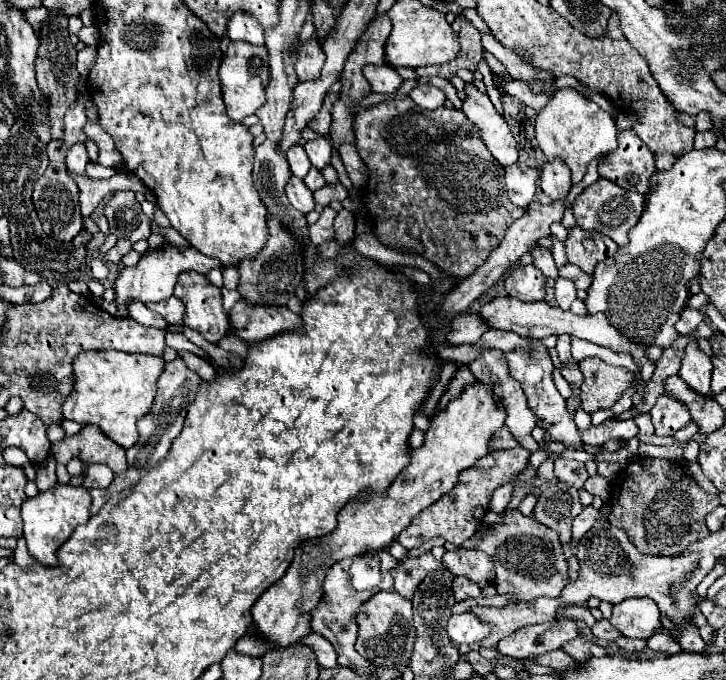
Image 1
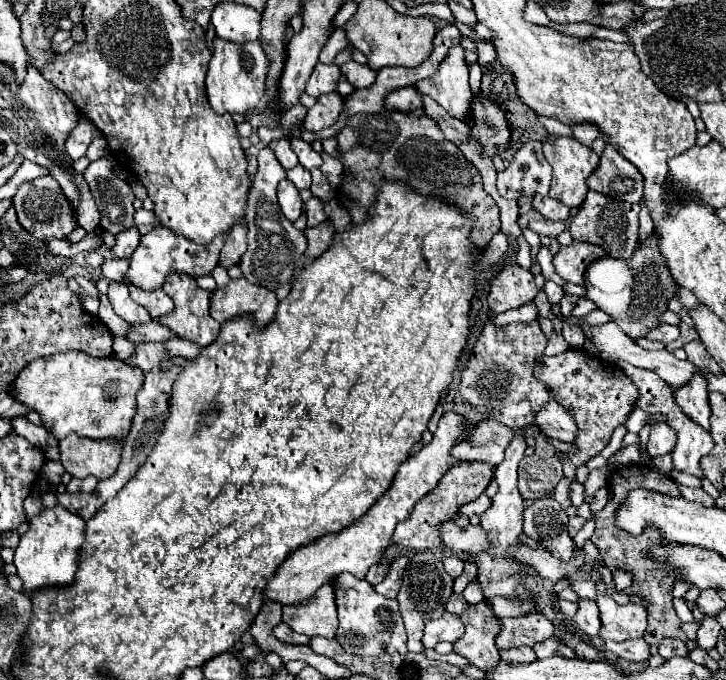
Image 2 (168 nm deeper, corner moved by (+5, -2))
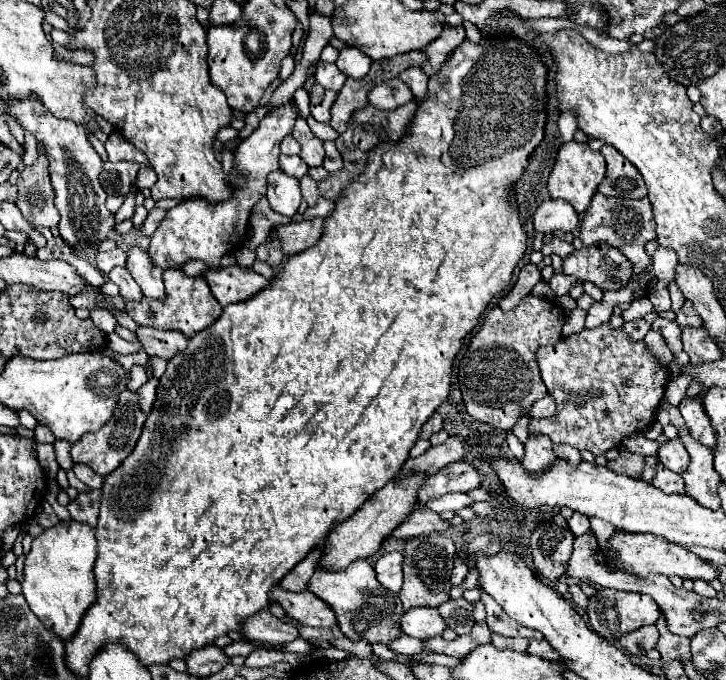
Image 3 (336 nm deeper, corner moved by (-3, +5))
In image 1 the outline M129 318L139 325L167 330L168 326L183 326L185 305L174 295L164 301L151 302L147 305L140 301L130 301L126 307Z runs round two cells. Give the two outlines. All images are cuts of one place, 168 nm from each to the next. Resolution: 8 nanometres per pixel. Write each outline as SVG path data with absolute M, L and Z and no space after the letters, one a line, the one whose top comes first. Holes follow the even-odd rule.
M174 295L164 301L151 302L148 309L164 317L169 326L183 326L185 305L182 300L178 300L178 297Z
M130 301L126 307L129 318L134 319L139 325L145 325L145 327L155 327L160 330L168 329L168 322L164 317L159 316L159 313L150 311L148 305L141 303L140 301Z

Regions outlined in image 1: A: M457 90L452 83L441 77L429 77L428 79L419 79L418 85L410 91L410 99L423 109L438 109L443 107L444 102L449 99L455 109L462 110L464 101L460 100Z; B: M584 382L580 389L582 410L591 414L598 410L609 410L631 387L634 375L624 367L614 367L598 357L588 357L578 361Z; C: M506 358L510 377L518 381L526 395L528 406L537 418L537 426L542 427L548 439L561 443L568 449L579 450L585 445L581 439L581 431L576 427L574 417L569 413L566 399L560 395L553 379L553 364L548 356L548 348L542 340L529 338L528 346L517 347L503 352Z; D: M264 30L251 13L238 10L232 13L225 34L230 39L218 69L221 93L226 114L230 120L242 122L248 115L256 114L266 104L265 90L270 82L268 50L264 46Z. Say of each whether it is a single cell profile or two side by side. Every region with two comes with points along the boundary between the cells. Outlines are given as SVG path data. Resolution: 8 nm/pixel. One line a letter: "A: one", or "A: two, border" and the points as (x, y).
A: two, border (428, 79), (438, 87), (447, 98)
B: one
C: one
D: two, border (230, 42), (245, 41), (263, 46)

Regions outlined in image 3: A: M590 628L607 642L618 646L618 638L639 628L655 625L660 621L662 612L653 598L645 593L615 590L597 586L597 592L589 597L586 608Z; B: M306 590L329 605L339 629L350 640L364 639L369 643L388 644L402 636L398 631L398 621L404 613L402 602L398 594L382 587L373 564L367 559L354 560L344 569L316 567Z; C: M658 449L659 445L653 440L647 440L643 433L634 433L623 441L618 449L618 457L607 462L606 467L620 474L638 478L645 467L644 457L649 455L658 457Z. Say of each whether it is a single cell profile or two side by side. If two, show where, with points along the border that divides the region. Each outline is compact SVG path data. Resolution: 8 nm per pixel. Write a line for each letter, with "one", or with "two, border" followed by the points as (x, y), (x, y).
A: one
B: one
C: two, border (622, 445), (633, 451), (644, 456)

